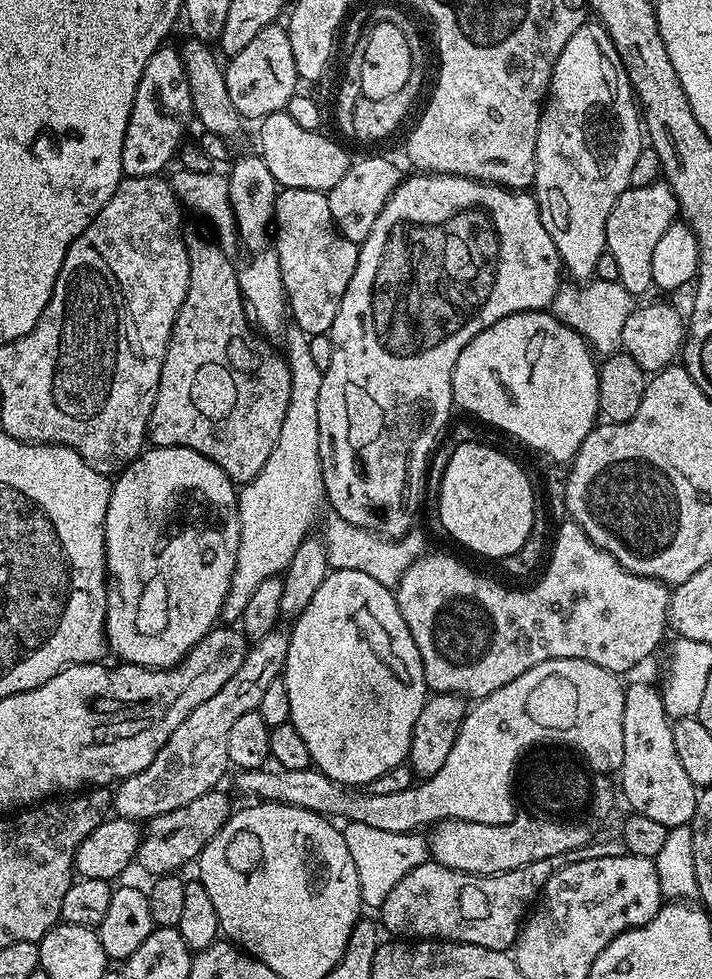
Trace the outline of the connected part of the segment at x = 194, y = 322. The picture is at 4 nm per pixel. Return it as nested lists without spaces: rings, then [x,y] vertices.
[[[192,230],[185,231],[184,245],[188,261],[192,263],[190,286],[178,310],[168,353],[162,362],[158,394],[148,419],[147,439],[158,448],[198,450],[198,454],[213,460],[233,484],[243,486],[258,475],[262,466],[266,466],[266,458],[270,458],[270,450],[274,450],[274,442],[278,442],[278,430],[282,430],[282,418],[286,418],[290,382],[287,378],[280,378],[273,388],[264,388],[262,381],[248,380],[248,376],[259,370],[264,356],[255,338],[248,336],[250,321],[244,312],[244,299],[240,296],[237,265],[228,261],[229,253],[215,239],[208,237],[207,240]]]

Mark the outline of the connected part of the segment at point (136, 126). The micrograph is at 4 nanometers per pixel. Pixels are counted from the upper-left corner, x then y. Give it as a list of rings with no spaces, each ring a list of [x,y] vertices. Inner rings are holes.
[[[161,46],[150,54],[150,62],[146,62],[146,70],[142,70],[142,78],[138,81],[138,90],[134,94],[134,106],[130,110],[130,122],[126,126],[126,138],[122,138],[122,170],[125,176],[159,176],[185,143],[184,131],[188,123],[193,123],[192,98],[190,82],[186,82],[186,70],[182,66],[179,47]]]

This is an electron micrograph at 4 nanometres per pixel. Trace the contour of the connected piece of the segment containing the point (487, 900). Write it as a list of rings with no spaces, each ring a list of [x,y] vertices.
[[[585,847],[564,856],[531,862],[520,869],[482,876],[448,869],[429,858],[410,870],[410,874],[406,874],[390,894],[386,894],[386,902],[378,910],[378,920],[383,931],[392,932],[388,934],[396,938],[446,940],[508,952],[515,945],[530,909],[544,891],[552,873],[567,864],[589,859],[590,849]]]

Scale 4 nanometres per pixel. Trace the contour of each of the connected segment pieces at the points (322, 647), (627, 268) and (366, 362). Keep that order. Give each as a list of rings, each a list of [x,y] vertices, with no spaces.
[[[341,568],[329,571],[328,577],[322,582],[322,586],[318,586],[318,590],[314,594],[314,598],[310,598],[310,606],[306,606],[306,610],[302,610],[302,614],[295,617],[293,628],[290,628],[289,653],[286,654],[284,671],[282,679],[286,686],[286,695],[290,698],[290,723],[298,730],[298,734],[302,734],[306,747],[310,750],[310,758],[317,772],[326,774],[334,782],[345,786],[360,786],[356,784],[364,784],[370,786],[374,778],[380,778],[382,774],[386,774],[386,770],[391,770],[394,766],[405,763],[409,759],[412,750],[412,731],[418,722],[418,716],[422,714],[424,701],[430,695],[430,689],[426,681],[424,681],[424,667],[422,666],[422,654],[418,654],[418,646],[414,642],[414,634],[410,634],[410,626],[406,624],[406,618],[402,618],[402,610],[398,610],[398,602],[394,595],[393,589],[389,585],[382,582],[374,582],[374,578],[370,578],[370,574],[362,574],[362,570],[342,570]]]
[[[667,182],[647,184],[641,188],[628,187],[614,202],[610,218],[606,218],[606,251],[618,265],[620,284],[634,298],[640,298],[647,288],[653,287],[650,265],[654,259],[654,246],[658,238],[666,234],[671,224],[677,223],[680,207],[674,198],[672,188]]]
[[[430,172],[427,174],[412,174],[409,178],[401,179],[400,185],[394,190],[394,194],[390,194],[390,198],[386,202],[386,206],[382,206],[382,214],[378,214],[378,218],[374,222],[374,226],[370,230],[370,234],[359,245],[357,254],[357,266],[354,268],[353,278],[346,288],[345,296],[341,300],[341,306],[338,310],[337,318],[331,328],[330,335],[332,337],[332,345],[334,346],[334,358],[330,358],[330,366],[324,371],[322,378],[322,390],[318,393],[318,454],[320,455],[320,465],[322,466],[322,478],[324,479],[324,495],[326,497],[327,507],[331,509],[335,515],[340,516],[346,522],[350,522],[359,528],[365,528],[371,532],[378,532],[382,536],[389,538],[399,538],[413,531],[414,524],[412,519],[416,516],[416,511],[420,508],[420,487],[424,484],[424,471],[428,468],[428,455],[432,452],[432,447],[436,444],[436,439],[440,436],[440,431],[448,424],[448,415],[454,412],[452,403],[452,375],[454,374],[454,366],[458,354],[462,354],[462,350],[469,344],[478,334],[482,334],[482,330],[486,330],[486,326],[494,326],[494,322],[498,322],[503,316],[509,316],[511,312],[543,312],[551,309],[552,299],[556,296],[556,292],[560,289],[562,283],[562,265],[560,255],[554,246],[554,238],[550,238],[550,234],[546,234],[546,226],[542,226],[542,218],[540,211],[536,205],[536,197],[528,190],[509,190],[502,188],[498,184],[483,184],[480,180],[471,180],[465,176],[447,176],[441,172]]]

